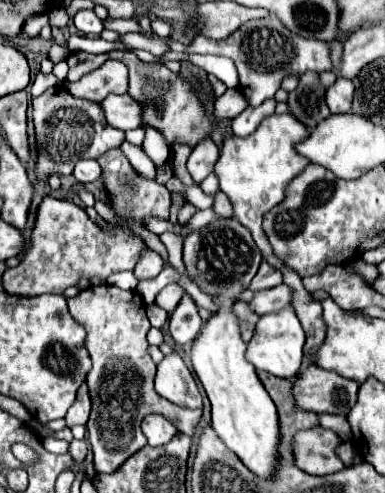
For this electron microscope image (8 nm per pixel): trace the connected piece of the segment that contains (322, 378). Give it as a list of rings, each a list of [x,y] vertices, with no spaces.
[[[308,365],[292,385],[294,405],[302,411],[348,415],[356,403],[358,383],[334,371]]]

